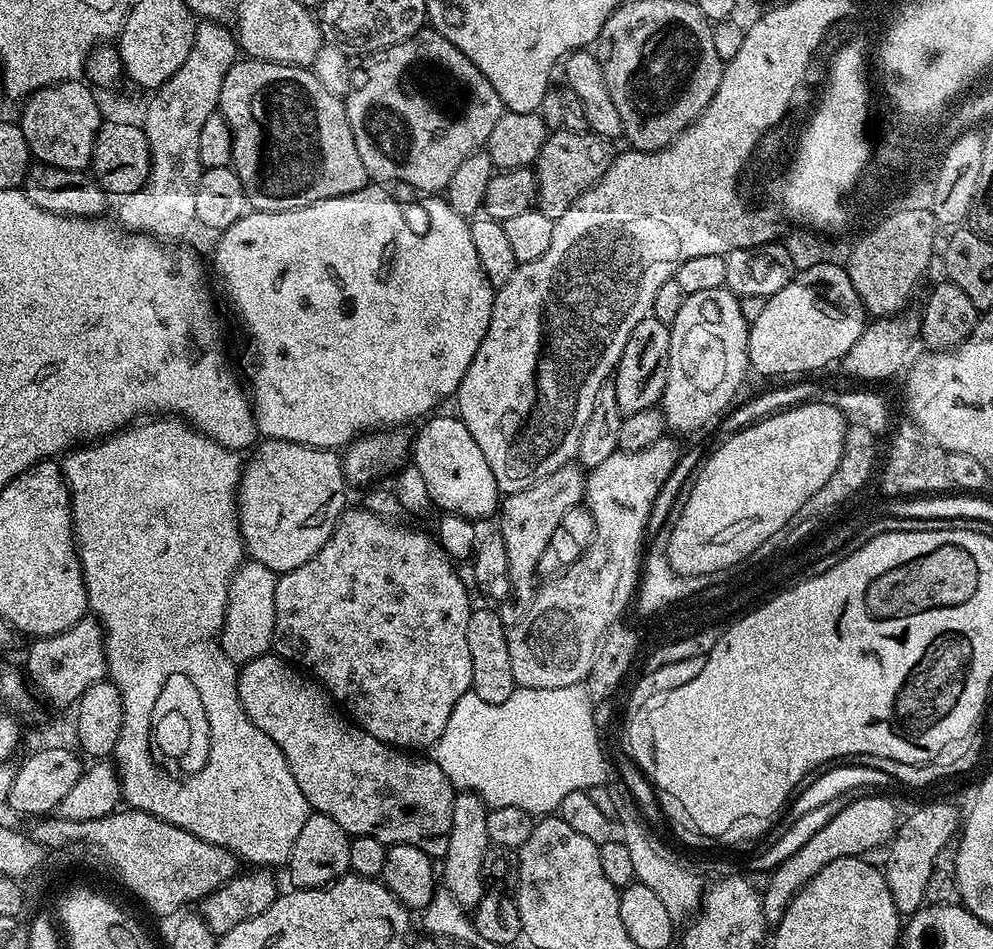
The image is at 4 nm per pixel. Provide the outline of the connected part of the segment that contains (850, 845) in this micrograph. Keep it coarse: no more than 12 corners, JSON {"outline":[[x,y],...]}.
{"outline":[[886,795],[849,799],[767,877],[765,925],[822,866],[863,857],[895,836]]}

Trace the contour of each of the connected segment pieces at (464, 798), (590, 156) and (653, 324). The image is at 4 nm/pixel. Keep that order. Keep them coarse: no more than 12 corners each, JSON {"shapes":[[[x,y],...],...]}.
{"shapes":[[[456,792],[442,884],[465,910],[486,896],[490,809]],[[591,130],[549,131],[534,165],[536,204],[551,220],[612,165]],[[649,314],[630,334],[614,383],[625,416],[657,407],[669,325]]]}

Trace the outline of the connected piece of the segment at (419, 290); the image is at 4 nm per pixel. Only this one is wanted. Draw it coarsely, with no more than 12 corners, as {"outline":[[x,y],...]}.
{"outline":[[384,186],[219,233],[261,437],[455,397],[494,289]]}

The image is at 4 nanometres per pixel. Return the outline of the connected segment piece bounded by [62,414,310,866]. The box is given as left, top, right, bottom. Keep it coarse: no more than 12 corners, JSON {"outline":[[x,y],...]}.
{"outline":[[63,457],[123,803],[284,866],[310,809],[220,631],[242,460]]}

